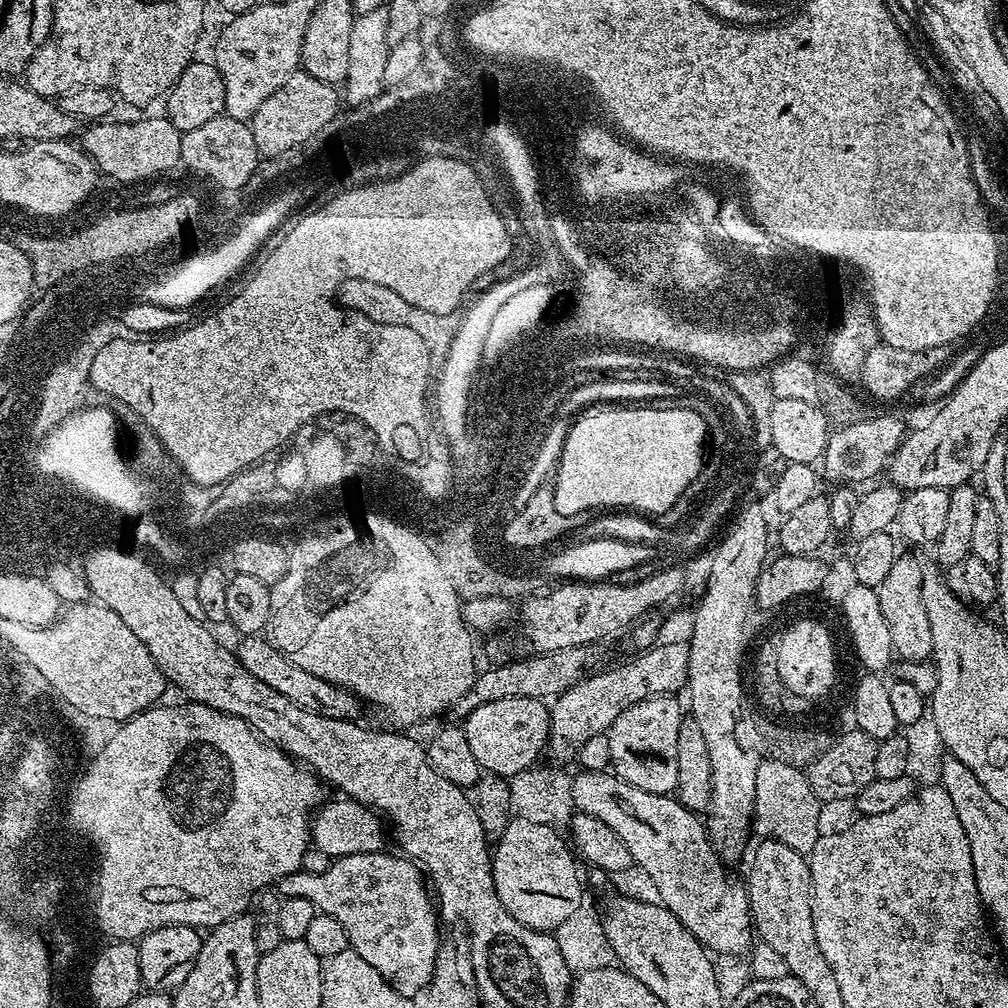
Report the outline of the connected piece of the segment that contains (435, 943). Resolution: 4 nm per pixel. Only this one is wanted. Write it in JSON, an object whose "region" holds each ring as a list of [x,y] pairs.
{"region":[[[387,851],[367,852],[366,854],[350,854],[349,856],[338,856],[331,861],[328,869],[321,873],[308,873],[306,871],[291,872],[288,876],[283,876],[278,881],[279,895],[281,897],[289,896],[290,898],[307,898],[309,902],[314,902],[314,906],[322,914],[330,914],[332,918],[342,922],[342,930],[346,930],[348,935],[348,947],[357,957],[370,962],[378,974],[382,976],[390,984],[390,986],[398,992],[398,994],[409,997],[419,997],[421,993],[427,989],[428,983],[432,980],[434,974],[434,966],[436,965],[436,952],[440,948],[442,932],[436,929],[438,925],[438,908],[434,903],[433,897],[430,895],[429,885],[426,883],[425,873],[422,871],[421,865],[414,860],[409,860],[403,854],[395,854],[396,856],[387,856]]]}

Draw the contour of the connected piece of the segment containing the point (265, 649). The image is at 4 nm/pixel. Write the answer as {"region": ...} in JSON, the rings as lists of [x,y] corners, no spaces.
{"region":[[[263,635],[240,636],[238,642],[240,645],[235,645],[234,651],[242,666],[246,666],[246,670],[250,670],[254,678],[266,682],[266,686],[278,690],[278,694],[290,698],[290,702],[295,702],[297,706],[302,706],[302,710],[314,710],[314,714],[339,720],[361,719],[362,701],[350,689],[338,686],[334,682],[326,682],[326,678],[318,678],[318,674],[310,674],[310,670],[302,670],[302,666],[294,666],[294,662],[283,656]]]}

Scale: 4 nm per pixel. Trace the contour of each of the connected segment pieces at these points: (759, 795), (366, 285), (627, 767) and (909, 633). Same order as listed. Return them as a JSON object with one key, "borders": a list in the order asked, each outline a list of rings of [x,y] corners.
{"borders":[[[[779,758],[761,759],[758,786],[754,794],[754,832],[757,837],[786,842],[790,850],[805,854],[814,850],[814,842],[822,834],[820,828],[822,801],[816,797],[807,775],[799,767]]],[[[344,279],[336,288],[334,298],[339,307],[352,309],[370,318],[372,322],[378,322],[379,325],[402,326],[403,329],[413,331],[424,340],[424,344],[430,347],[430,352],[436,358],[446,359],[456,338],[459,321],[453,313],[438,315],[436,312],[422,310],[421,307],[406,302],[400,294],[395,293],[388,286],[379,285],[378,282],[372,282],[370,279]]],[[[675,695],[651,696],[630,710],[622,710],[607,730],[610,744],[610,768],[622,782],[638,786],[650,794],[666,796],[676,792],[678,782],[677,739],[685,713]]],[[[901,555],[890,566],[886,578],[882,578],[878,594],[878,606],[882,606],[882,615],[886,617],[886,626],[890,629],[890,642],[893,653],[901,661],[927,661],[932,654],[930,638],[930,618],[926,618],[926,606],[922,606],[922,578],[924,568],[916,560]]]]}

